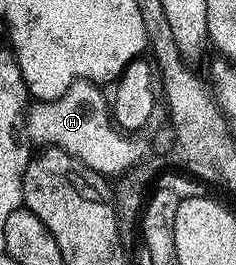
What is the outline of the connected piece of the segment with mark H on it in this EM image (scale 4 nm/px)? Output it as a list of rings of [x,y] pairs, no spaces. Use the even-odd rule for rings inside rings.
[[[76,79],[63,97],[49,103],[34,102],[27,111],[27,131],[41,145],[58,147],[71,153],[80,163],[106,177],[120,177],[146,158],[147,151],[137,139],[120,135],[109,116],[111,103],[98,84],[88,79]],[[34,106],[34,107],[33,107]],[[113,175],[113,176],[112,176]]]

